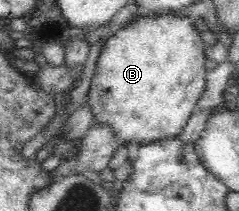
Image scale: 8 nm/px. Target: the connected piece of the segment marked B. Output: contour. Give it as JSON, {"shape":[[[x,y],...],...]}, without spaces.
{"shape":[[[140,16],[140,19],[102,44],[88,88],[88,107],[93,124],[107,126],[120,140],[119,144],[154,144],[176,138],[184,130],[193,109],[203,96],[207,81],[205,59],[204,45],[198,32],[194,31],[193,21],[187,16]]]}

